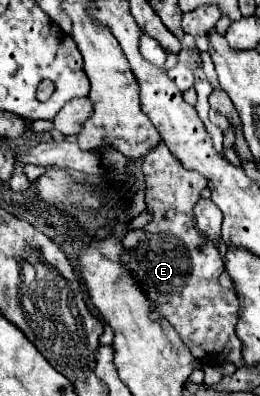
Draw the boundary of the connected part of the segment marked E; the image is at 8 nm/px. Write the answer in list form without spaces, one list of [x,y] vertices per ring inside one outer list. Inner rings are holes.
[[[164,143],[144,157],[142,171],[146,179],[146,209],[152,213],[152,219],[144,227],[144,237],[138,245],[124,253],[120,261],[152,301],[150,319],[166,319],[198,363],[234,363],[242,367],[242,341],[236,337],[238,301],[234,293],[220,287],[218,275],[224,271],[224,259],[218,249],[198,233],[194,221],[194,205],[208,181],[204,181],[200,173],[184,169]]]

